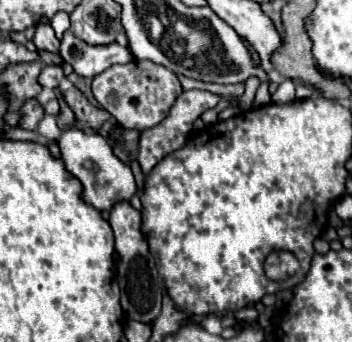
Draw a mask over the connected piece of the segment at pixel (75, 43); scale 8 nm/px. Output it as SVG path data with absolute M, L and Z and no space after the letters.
M66 31L60 45L62 59L72 65L72 69L82 77L96 77L98 73L106 71L108 67L120 63L130 63L134 55L128 47L122 47L118 43L110 45L90 45L82 39L78 39L72 31Z

